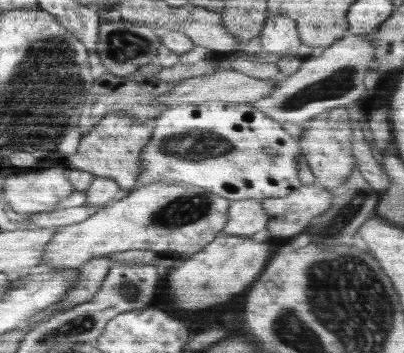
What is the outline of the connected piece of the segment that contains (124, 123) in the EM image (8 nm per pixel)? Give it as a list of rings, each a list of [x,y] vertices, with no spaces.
[[[124,113],[107,114],[85,134],[79,142],[77,152],[67,158],[69,168],[87,172],[94,178],[112,179],[125,193],[138,184],[139,176],[144,170],[141,160],[143,148],[151,140],[152,130],[144,127],[139,120]]]

